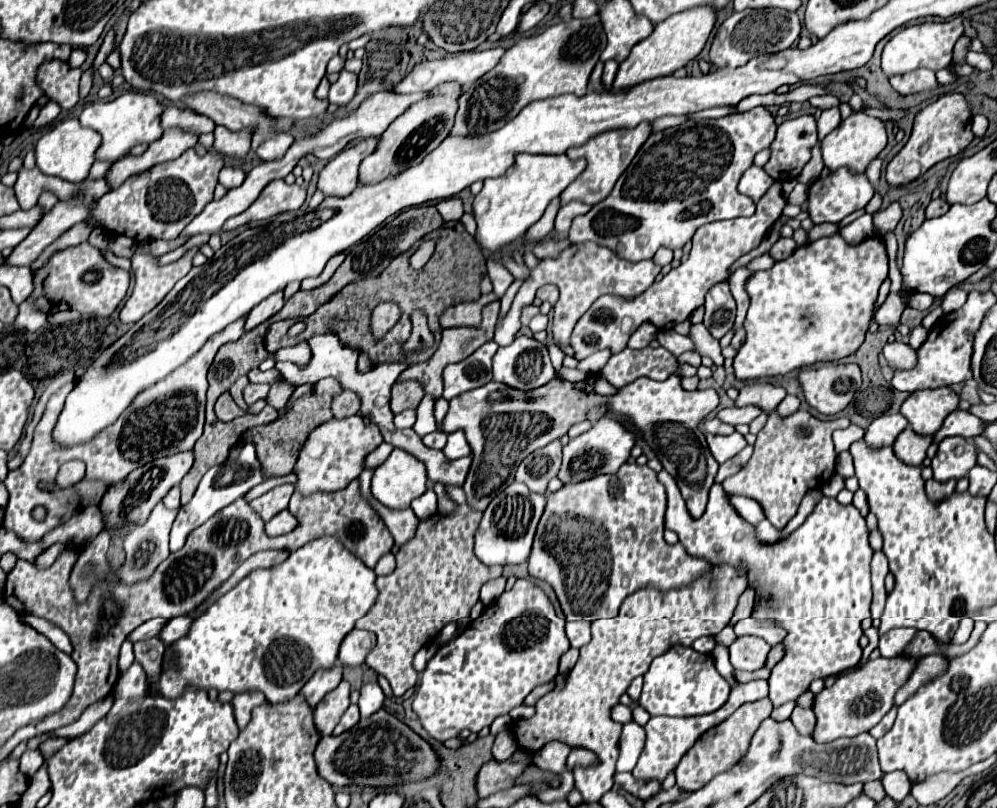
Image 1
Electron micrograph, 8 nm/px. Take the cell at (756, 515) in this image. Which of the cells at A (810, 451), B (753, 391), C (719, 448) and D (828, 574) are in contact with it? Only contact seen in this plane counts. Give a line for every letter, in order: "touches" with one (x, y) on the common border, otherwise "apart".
A: touches (751, 499)
B: apart
C: apart
D: touches (738, 514)

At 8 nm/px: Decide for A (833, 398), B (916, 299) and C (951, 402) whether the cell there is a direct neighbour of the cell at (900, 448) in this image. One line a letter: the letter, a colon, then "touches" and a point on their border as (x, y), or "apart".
A: apart
B: apart
C: touches (918, 432)

